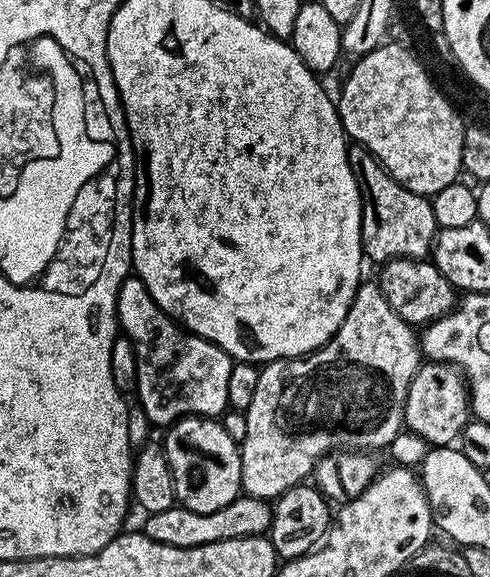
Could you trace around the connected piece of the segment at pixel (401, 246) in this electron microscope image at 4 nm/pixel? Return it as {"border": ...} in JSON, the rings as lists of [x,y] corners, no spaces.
{"border":[[[349,143],[348,161],[350,162],[350,174],[354,174],[356,184],[360,187],[360,243],[365,257],[369,261],[377,260],[377,262],[398,258],[425,259],[432,251],[432,243],[436,241],[438,231],[431,199],[406,190],[358,143]]]}

